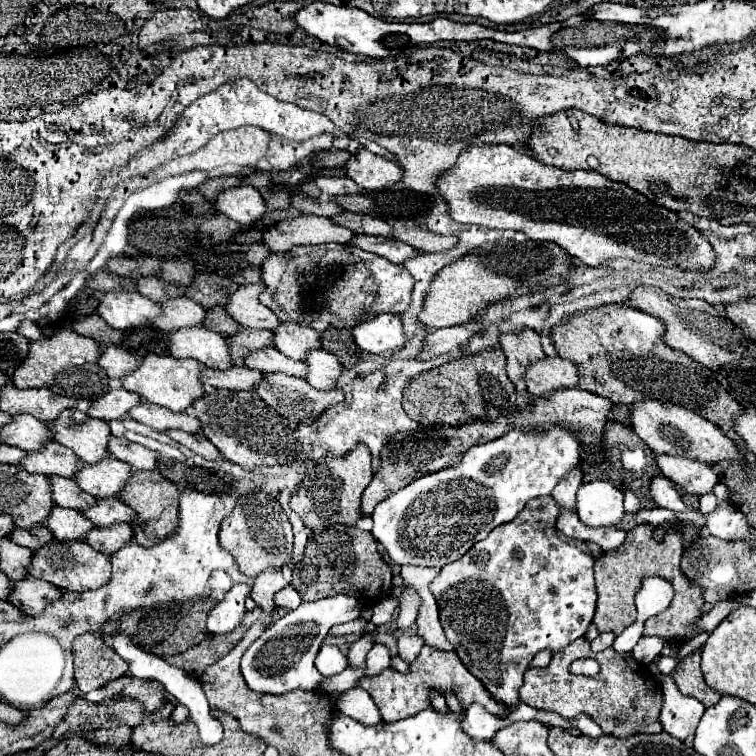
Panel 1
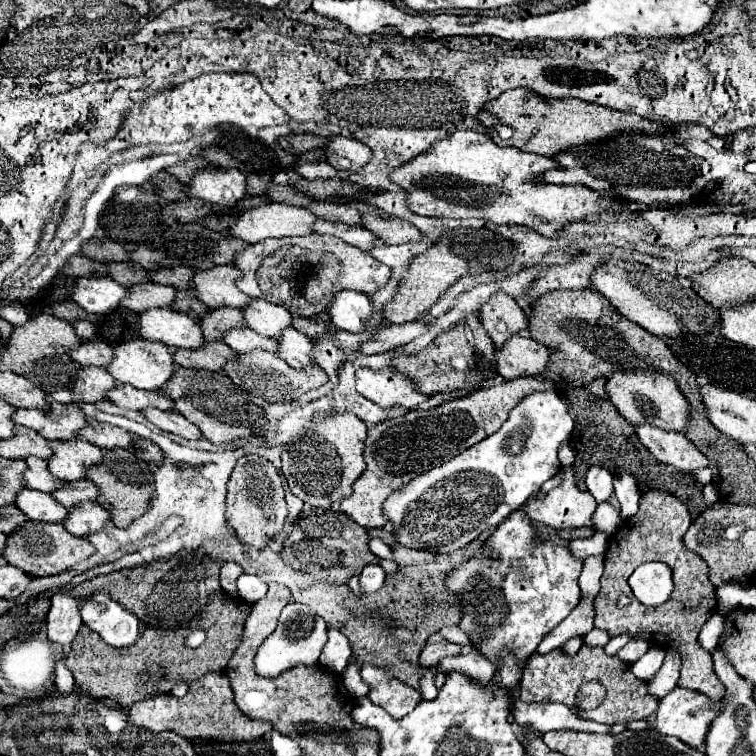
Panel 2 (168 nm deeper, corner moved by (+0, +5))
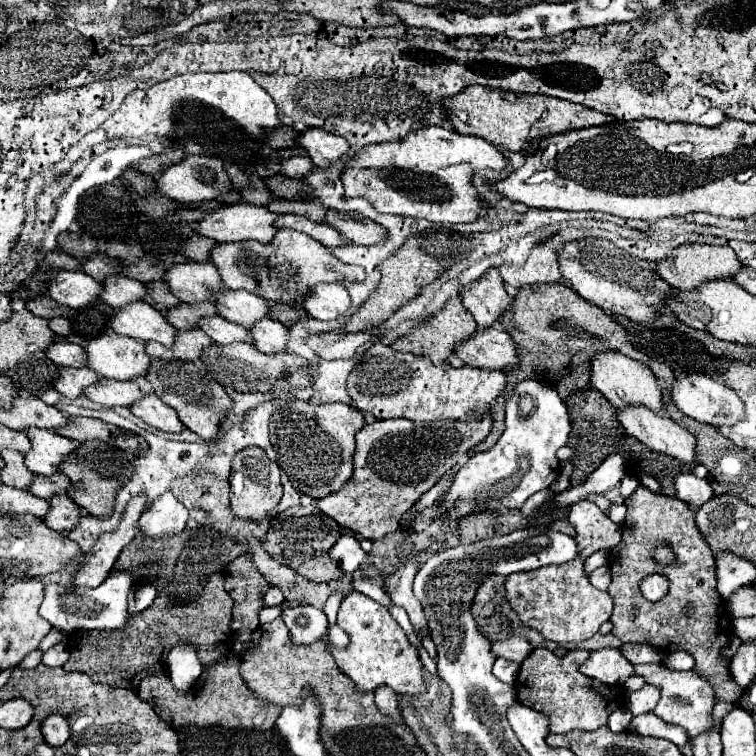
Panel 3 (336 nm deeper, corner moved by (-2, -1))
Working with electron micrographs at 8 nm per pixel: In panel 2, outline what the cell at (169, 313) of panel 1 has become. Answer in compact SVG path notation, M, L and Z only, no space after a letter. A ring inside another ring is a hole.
M140 283L134 287L128 287L130 295L128 299L124 299L124 307L136 311L136 313L144 313L146 309L154 309L154 307L170 307L176 301L176 289L168 287L168 285L160 285L160 283Z

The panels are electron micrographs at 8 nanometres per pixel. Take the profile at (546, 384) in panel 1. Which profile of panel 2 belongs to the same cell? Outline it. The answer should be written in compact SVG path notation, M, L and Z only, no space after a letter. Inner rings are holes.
M510 337L502 349L496 349L498 373L508 381L542 373L548 367L548 361L548 349L530 337Z

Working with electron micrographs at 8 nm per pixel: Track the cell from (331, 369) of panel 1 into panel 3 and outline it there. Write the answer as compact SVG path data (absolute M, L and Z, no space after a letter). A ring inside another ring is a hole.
M266 317L258 323L254 323L254 327L250 327L248 331L250 331L250 337L252 337L252 345L258 351L264 351L264 353L286 351L288 329L280 321Z

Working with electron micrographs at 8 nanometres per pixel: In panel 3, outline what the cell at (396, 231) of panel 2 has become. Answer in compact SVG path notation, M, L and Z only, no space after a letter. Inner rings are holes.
M328 209L326 215L322 217L322 221L326 225L338 229L338 233L344 239L348 239L350 243L356 243L356 245L372 245L386 237L386 231L382 227L378 227L374 221L366 219L360 213L342 213L342 211Z

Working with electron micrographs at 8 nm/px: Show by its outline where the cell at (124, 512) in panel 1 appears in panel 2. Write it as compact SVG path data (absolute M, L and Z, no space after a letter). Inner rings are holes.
M90 479L66 483L62 489L52 493L52 497L68 509L76 507L76 505L82 505L86 501L96 501L98 495L100 495L100 489L96 489L96 485Z

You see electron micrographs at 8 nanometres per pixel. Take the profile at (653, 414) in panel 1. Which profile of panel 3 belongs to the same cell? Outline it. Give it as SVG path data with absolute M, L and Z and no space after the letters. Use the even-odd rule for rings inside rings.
M602 351L596 353L596 357L590 359L590 383L596 387L616 409L622 409L626 405L646 405L654 413L664 415L664 405L662 405L662 393L660 385L656 383L654 373L640 361L634 361L618 351Z

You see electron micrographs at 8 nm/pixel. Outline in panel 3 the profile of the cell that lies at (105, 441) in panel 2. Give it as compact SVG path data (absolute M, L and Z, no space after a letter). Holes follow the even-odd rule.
M68 417L66 427L58 427L54 431L78 443L90 439L104 439L104 441L110 439L110 427L100 419L88 419L88 417Z

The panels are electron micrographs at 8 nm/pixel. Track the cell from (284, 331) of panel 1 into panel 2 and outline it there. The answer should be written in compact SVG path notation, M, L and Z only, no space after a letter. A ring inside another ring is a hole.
M254 299L250 307L246 307L242 313L250 329L272 339L278 339L284 329L292 327L292 319L294 319L288 309L268 303L264 299Z

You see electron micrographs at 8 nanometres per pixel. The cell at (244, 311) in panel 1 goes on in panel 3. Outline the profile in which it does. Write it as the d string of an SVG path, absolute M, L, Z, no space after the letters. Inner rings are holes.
M176 263L166 269L166 285L184 303L210 301L214 291L224 289L222 279L212 263Z

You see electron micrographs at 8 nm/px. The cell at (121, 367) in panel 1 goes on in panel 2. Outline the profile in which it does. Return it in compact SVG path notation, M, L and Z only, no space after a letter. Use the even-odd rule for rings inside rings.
M88 341L72 351L72 359L80 365L106 367L108 361L112 361L112 347L102 341Z

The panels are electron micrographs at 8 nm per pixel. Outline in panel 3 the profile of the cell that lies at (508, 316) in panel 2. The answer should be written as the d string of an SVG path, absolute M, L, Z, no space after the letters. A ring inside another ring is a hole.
M496 267L488 269L478 281L460 287L462 305L476 319L478 327L492 327L494 321L510 307L510 297Z

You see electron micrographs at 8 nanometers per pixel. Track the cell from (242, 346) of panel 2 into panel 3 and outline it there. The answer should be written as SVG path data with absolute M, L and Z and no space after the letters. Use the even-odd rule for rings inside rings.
M220 315L200 319L200 321L198 321L198 327L200 327L214 343L220 343L220 345L228 345L228 343L234 343L234 341L246 341L246 343L252 341L248 329L244 329L242 325L230 323L230 321L226 321L224 317L220 317Z

